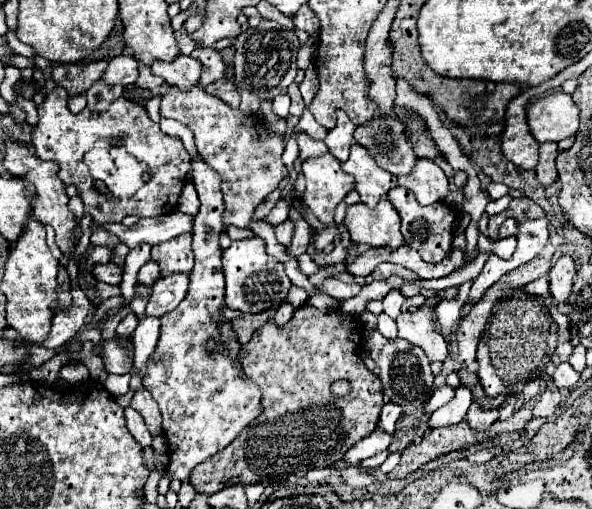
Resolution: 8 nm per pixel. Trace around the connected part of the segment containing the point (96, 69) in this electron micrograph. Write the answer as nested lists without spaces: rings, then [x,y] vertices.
[[[105,61],[89,65],[59,65],[53,69],[53,81],[65,87],[69,97],[75,97],[79,93],[85,93],[95,81],[99,81],[105,69],[107,69]]]

